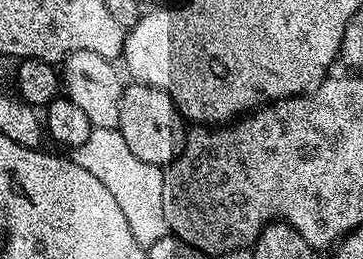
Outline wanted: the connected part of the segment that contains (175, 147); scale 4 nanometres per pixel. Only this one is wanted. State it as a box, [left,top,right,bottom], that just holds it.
[118,81,189,167]

